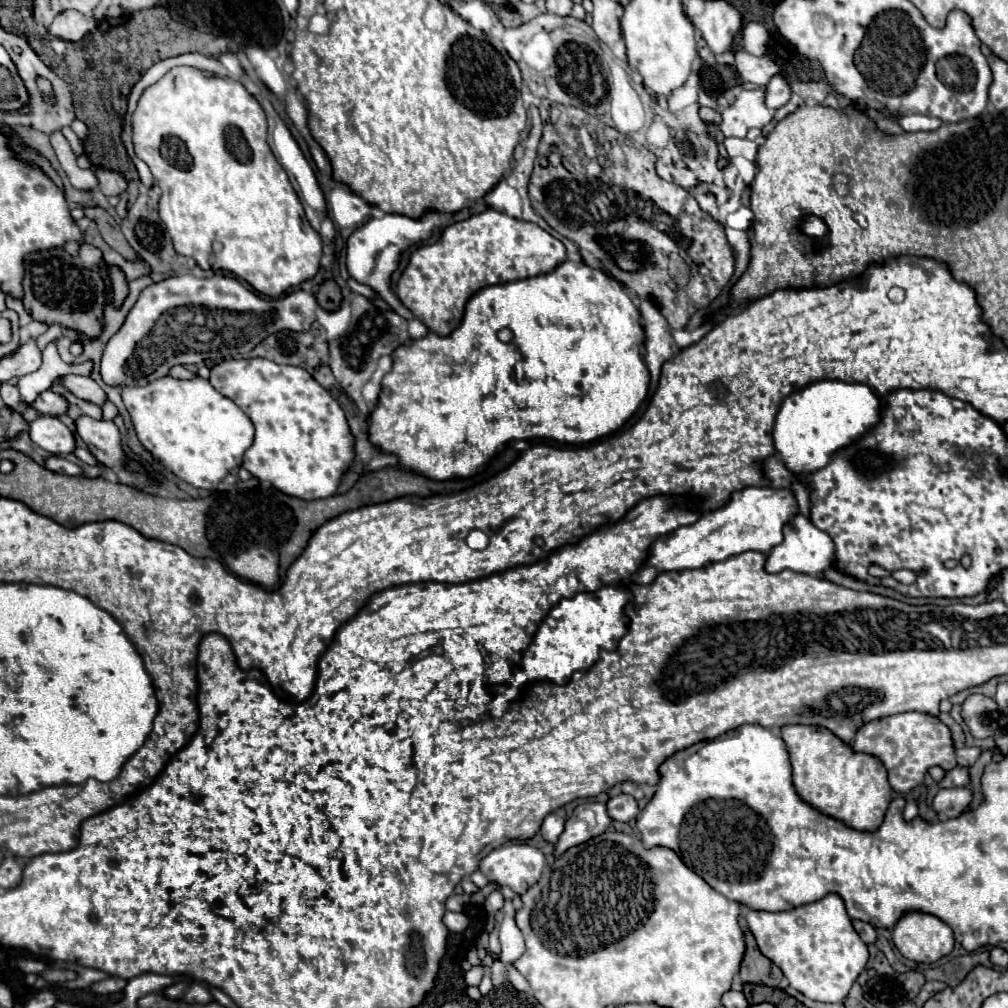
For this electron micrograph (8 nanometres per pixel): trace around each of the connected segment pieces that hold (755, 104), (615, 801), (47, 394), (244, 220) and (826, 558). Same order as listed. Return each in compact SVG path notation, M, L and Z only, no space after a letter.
M767 88L741 90L737 100L721 110L723 122L719 124L725 136L745 138L749 128L763 128L773 120L773 110L765 104Z
M619 794L607 802L607 812L609 812L609 818L613 818L617 822L629 822L629 820L637 818L639 808L637 808L637 802L633 796Z
M45 390L37 396L37 400L33 402L33 408L45 416L63 416L69 410L69 402L63 396L59 396L57 392Z
M177 66L171 68L157 84L149 86L143 96L139 98L137 110L133 112L133 144L135 144L135 154L151 168L159 188L161 188L161 200L159 200L159 216L173 240L175 250L181 256L187 258L195 258L195 262L203 268L203 270L225 270L235 274L237 278L249 282L257 292L265 294L265 296L279 296L283 292L287 292L293 286L299 286L307 280L311 280L319 266L321 266L321 254L323 254L323 244L321 244L321 236L319 232L315 232L311 226L303 228L303 204L297 196L297 192L293 190L287 172L283 170L283 166L277 162L277 158L273 156L269 144L267 144L267 120L265 120L265 112L259 106L259 102L245 90L243 84L231 80L231 78L219 78L219 76L209 76L201 70L195 68L187 68L187 66Z
M799 514L793 520L793 526L785 528L785 540L775 546L769 554L767 554L767 572L775 574L781 570L795 570L795 572L807 572L807 574L821 574L823 570L831 568L835 564L835 544L831 540L831 536L823 530L819 530L817 526L813 526L813 522L809 518L805 518L803 514Z

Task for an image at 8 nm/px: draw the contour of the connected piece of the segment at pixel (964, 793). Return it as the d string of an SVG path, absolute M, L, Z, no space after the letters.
M941 788L933 800L933 810L945 814L947 818L957 818L969 808L971 800L971 788Z

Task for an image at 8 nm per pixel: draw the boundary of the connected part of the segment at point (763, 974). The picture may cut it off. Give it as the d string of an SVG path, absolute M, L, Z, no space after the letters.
M741 914L739 918L739 924L743 926L743 932L745 932L745 954L743 954L743 962L741 962L741 980L743 982L753 982L753 984L767 984L767 986L779 986L781 978L783 978L783 972L771 962L767 960L761 950L757 948L755 944L755 938L753 934L747 930L747 922L745 922L745 916Z

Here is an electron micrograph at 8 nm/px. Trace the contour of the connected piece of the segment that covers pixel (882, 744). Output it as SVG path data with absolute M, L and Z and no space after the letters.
M903 712L871 720L859 728L851 748L877 756L889 772L891 788L899 794L907 794L911 788L921 784L931 766L941 766L943 770L953 770L957 766L951 730L939 718L923 712Z

